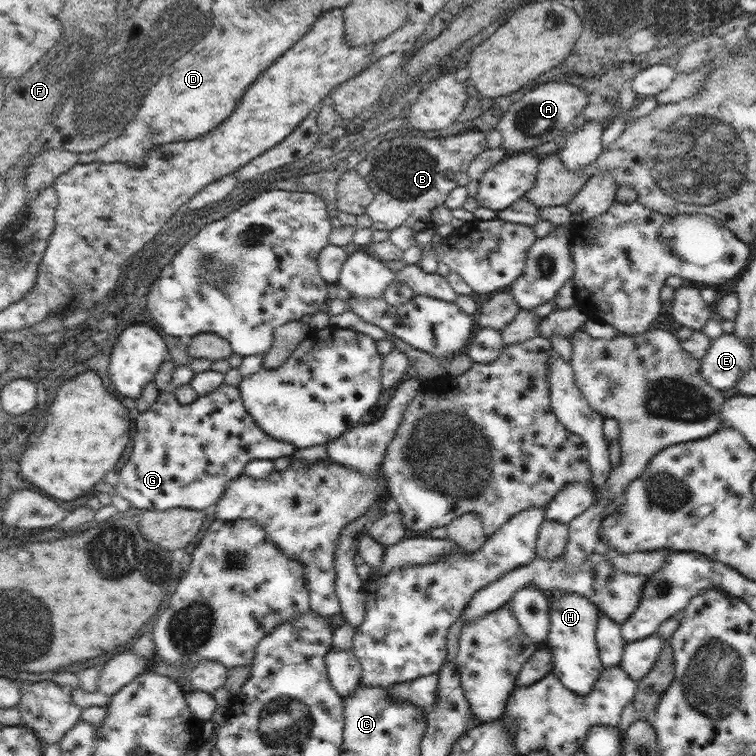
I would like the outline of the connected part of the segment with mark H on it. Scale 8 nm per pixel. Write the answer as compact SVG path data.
M561 592L551 595L549 614L550 630L547 640L553 656L551 673L555 674L568 690L584 696L592 690L604 668L595 639L596 626L600 618L599 608L581 595Z

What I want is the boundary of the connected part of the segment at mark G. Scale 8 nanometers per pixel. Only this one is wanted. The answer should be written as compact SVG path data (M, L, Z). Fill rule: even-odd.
M222 383L210 394L199 396L190 404L182 404L174 392L160 392L152 406L139 413L136 419L136 434L130 460L118 472L116 493L130 502L134 508L165 511L168 509L203 510L216 505L222 499L230 482L245 473L246 466L256 459L276 460L282 456L293 456L294 444L279 441L266 434L252 415L246 411L239 387Z

